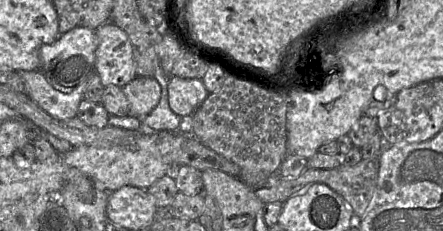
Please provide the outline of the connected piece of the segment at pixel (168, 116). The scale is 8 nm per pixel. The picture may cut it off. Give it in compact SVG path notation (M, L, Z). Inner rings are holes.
M157 68L153 77L161 86L161 96L157 106L144 118L139 131L143 135L149 135L160 131L177 132L180 126L181 116L175 114L168 101L168 82L170 75L163 69Z

